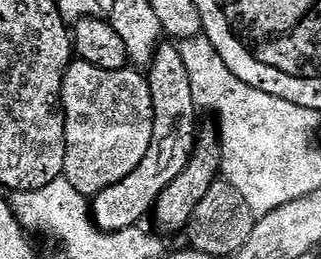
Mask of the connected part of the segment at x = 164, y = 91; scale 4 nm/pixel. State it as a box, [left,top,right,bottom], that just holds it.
[92,43,199,233]

